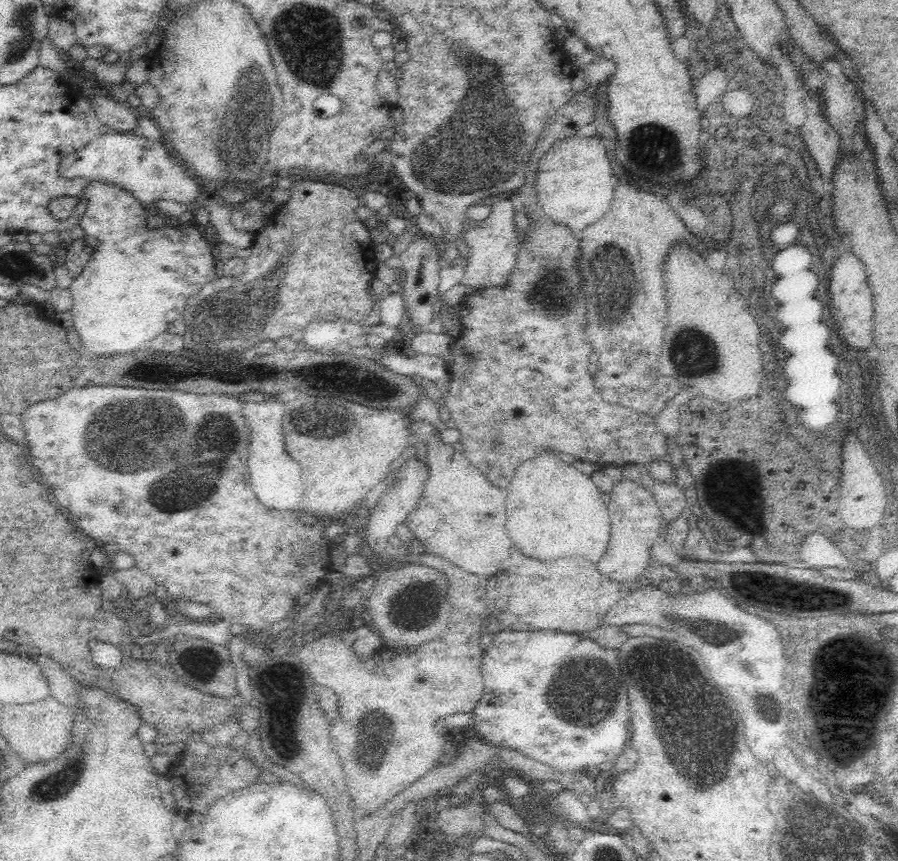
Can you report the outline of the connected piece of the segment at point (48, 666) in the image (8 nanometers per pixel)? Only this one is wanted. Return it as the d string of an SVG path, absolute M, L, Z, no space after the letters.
M37 656L33 660L38 662L38 666L42 668L42 674L46 676L52 698L56 698L58 702L62 702L68 708L74 708L76 704L81 704L79 702L79 685L62 669L58 662L46 656Z

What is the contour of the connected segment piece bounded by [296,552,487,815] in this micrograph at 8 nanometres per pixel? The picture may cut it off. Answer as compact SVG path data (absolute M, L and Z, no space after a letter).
M426 552L413 557L413 561L428 562L428 566L436 570L444 570L451 614L449 625L440 637L414 649L390 649L382 644L370 660L362 660L351 644L343 643L341 634L333 636L328 633L328 636L305 637L296 648L300 660L310 670L314 685L324 686L338 696L339 713L331 722L332 742L349 786L352 809L364 810L369 815L438 766L438 759L442 755L445 743L442 740L444 738L442 734L446 732L443 724L445 717L452 716L454 713L468 713L478 705L478 700L484 692L484 654L480 648L482 637L480 624L486 615L484 612L487 606L486 580L468 574L458 566L448 564L448 560L440 560L440 556L426 554Z

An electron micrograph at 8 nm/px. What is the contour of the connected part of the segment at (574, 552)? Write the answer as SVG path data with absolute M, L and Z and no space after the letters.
M540 455L515 470L507 491L506 530L522 554L536 560L558 560L566 556L584 556L594 565L604 556L611 539L611 518L606 497L590 479L590 474L569 466L556 456Z

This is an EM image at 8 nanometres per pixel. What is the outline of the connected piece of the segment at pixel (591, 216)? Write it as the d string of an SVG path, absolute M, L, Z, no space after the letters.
M566 138L556 141L538 162L534 191L541 212L551 222L562 222L570 230L582 230L598 222L608 212L617 187L612 164L602 140Z

